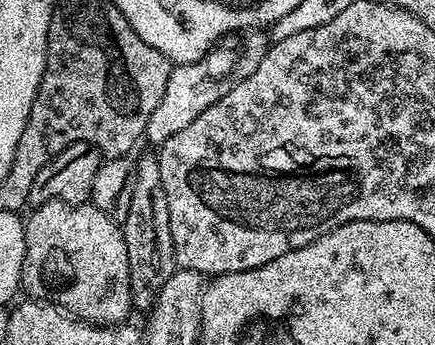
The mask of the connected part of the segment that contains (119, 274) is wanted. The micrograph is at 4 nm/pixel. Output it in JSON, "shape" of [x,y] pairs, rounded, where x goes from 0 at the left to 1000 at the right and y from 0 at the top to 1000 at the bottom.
{"shape":[[[108,586],[101,597],[78,600],[69,614],[74,620],[60,623],[57,632],[57,754],[48,777],[51,849],[71,870],[106,870],[120,887],[131,887],[138,899],[161,910],[163,919],[207,933],[211,945],[262,945],[290,936],[299,925],[292,919],[306,910],[306,878],[301,870],[301,814],[297,812],[297,730],[287,719],[276,646],[262,643],[251,626],[241,626],[241,614],[232,614],[207,591],[161,597],[147,586]]]}

